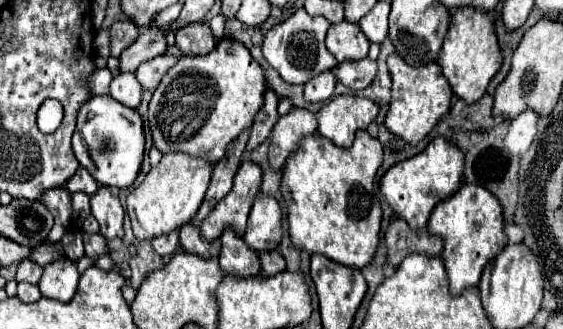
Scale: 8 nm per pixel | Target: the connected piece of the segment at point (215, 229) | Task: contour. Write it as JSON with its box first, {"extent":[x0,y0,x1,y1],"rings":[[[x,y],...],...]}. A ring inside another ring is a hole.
{"extent":[200,161,262,241],"rings":[[[244,161],[236,173],[232,191],[216,203],[212,213],[202,221],[200,233],[206,241],[214,241],[226,227],[232,227],[240,237],[246,231],[250,207],[262,185],[262,167],[254,161]]]}

